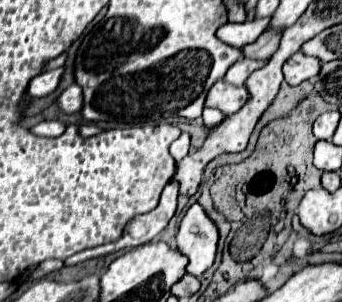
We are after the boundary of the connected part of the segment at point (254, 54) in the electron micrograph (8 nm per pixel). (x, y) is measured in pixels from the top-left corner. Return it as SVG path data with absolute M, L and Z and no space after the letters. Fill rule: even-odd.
M265 31L255 43L249 43L249 45L243 45L241 51L243 51L243 57L247 59L269 59L277 47L279 47L279 39L281 35L275 33L275 31Z

